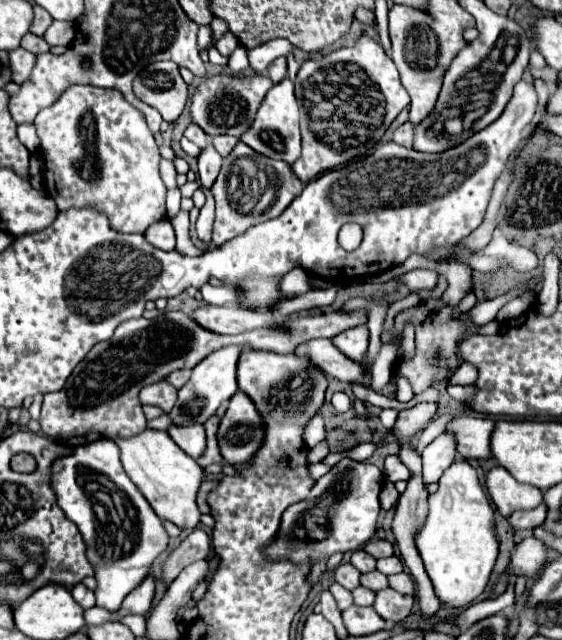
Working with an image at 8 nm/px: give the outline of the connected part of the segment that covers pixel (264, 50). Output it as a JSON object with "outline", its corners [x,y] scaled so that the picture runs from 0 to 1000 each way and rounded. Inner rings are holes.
{"outline":[[[486,61],[479,67],[468,67],[468,70],[457,70],[450,77],[440,77],[440,86],[443,86],[443,98],[450,102],[450,111],[457,117],[472,117],[479,102],[496,86],[511,86],[511,83],[521,83],[521,80],[532,80],[532,77],[528,73],[514,73],[511,77],[511,64],[507,61]]]}

